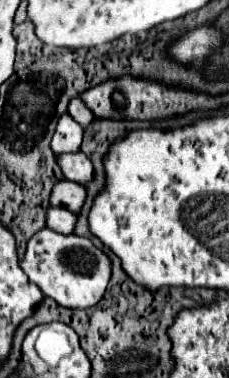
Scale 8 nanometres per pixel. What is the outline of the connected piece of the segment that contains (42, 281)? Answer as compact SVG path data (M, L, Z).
M49 228L39 230L29 238L21 268L45 296L53 298L65 308L95 306L105 292L105 280L109 280L111 276L109 258L101 250L97 250L89 238L59 234Z

